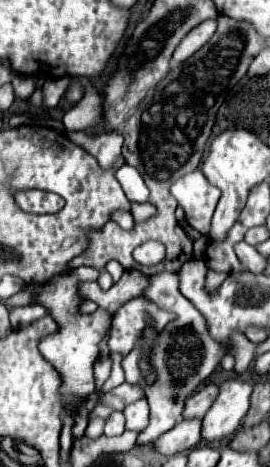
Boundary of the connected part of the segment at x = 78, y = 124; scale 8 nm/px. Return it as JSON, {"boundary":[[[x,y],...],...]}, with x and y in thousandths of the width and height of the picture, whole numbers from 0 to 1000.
{"boundary":[[[304,167],[304,180],[319,180],[311,210],[267,227],[230,253],[237,272],[252,281],[319,281],[370,253],[363,197],[341,188],[341,180],[319,167]]]}

